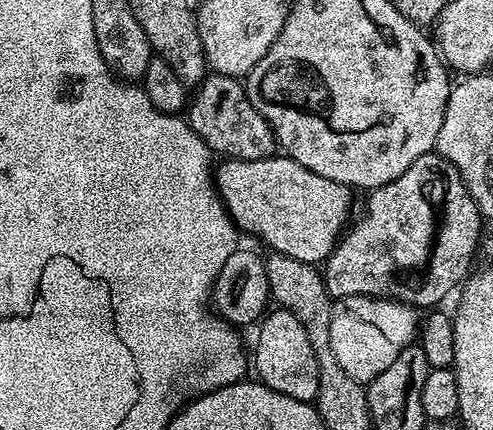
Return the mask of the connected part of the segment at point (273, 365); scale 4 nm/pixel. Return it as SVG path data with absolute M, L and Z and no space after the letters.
M277 307L266 312L257 331L257 346L253 353L251 349L251 369L252 372L253 369L257 372L254 373L256 380L271 387L271 391L291 395L291 399L316 402L319 365L315 359L315 351L311 351L311 343L307 340L307 331L303 331L303 323L299 323L299 319L291 315L291 311Z

